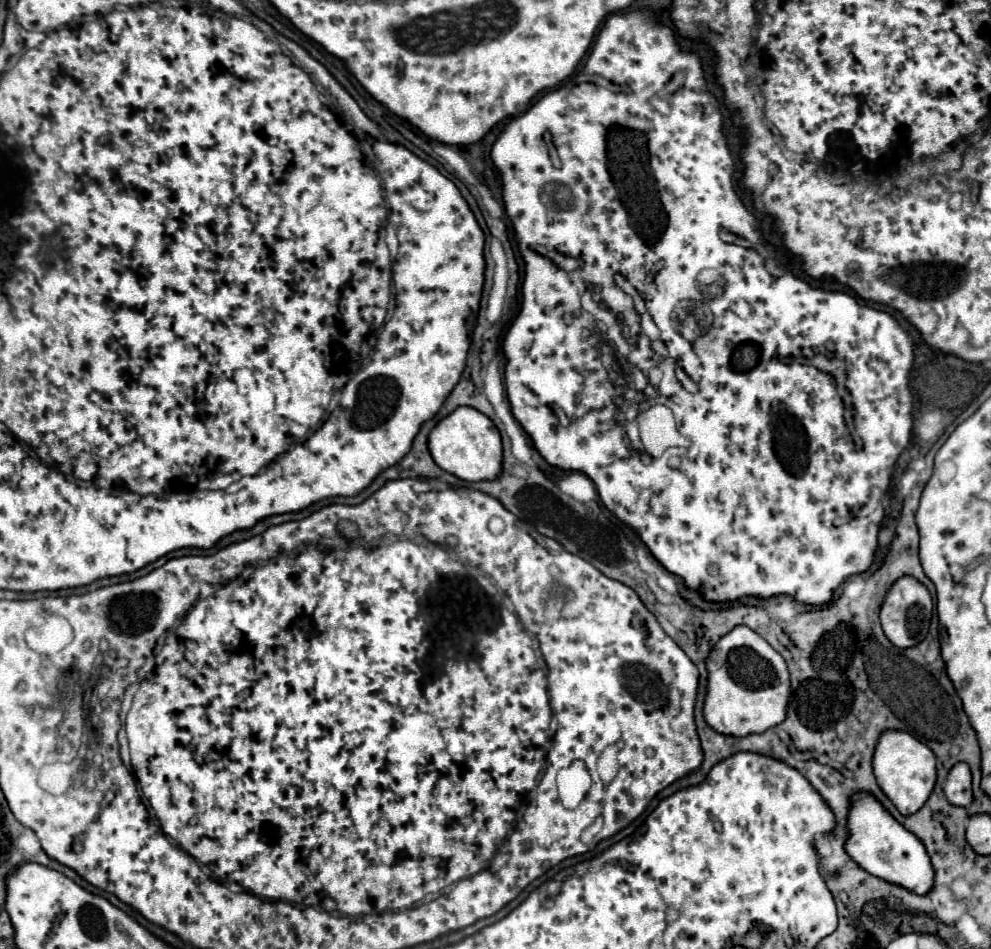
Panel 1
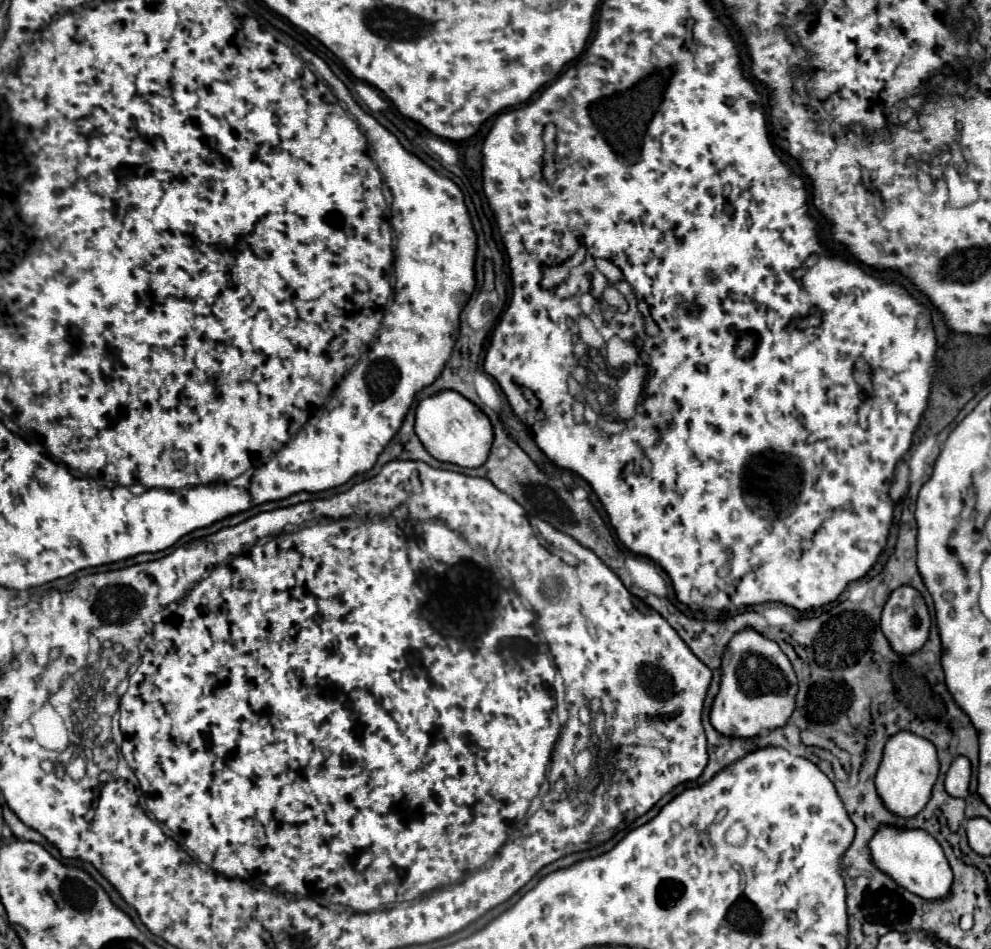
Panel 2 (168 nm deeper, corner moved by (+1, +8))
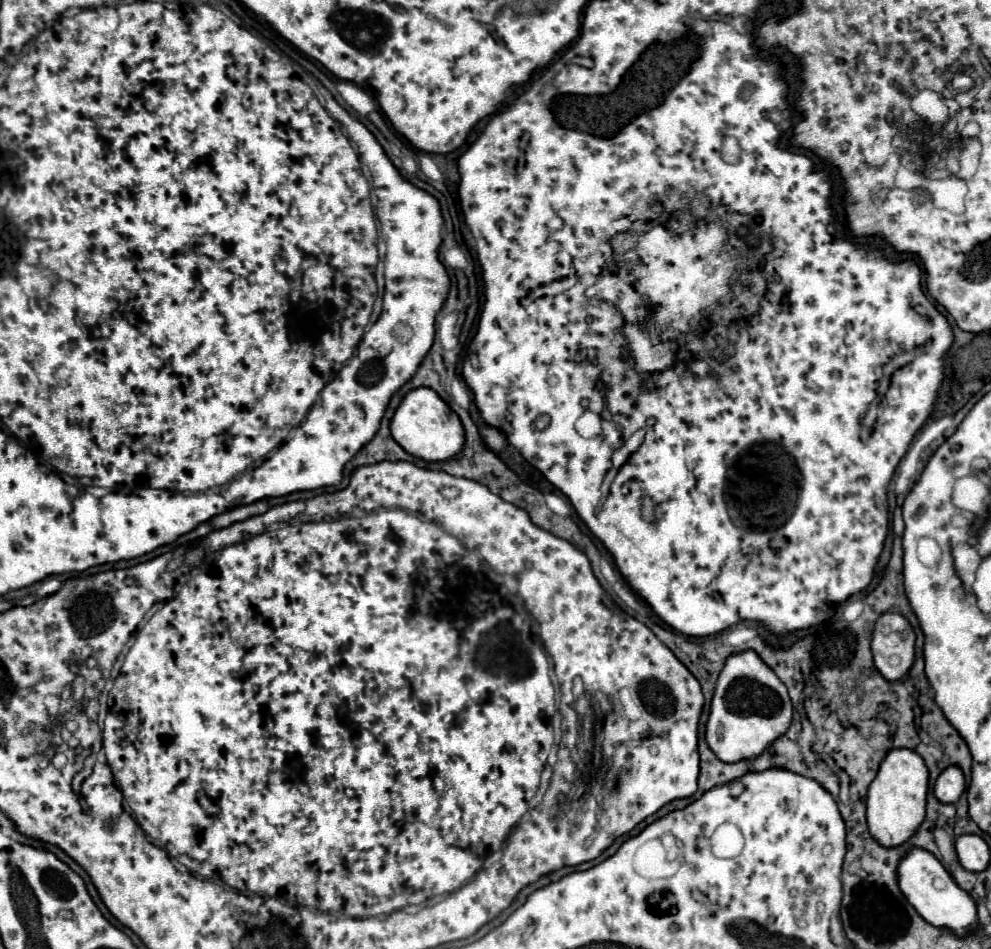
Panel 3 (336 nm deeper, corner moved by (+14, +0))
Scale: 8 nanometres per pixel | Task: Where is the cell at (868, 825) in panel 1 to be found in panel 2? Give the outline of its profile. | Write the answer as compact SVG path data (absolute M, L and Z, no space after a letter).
M882 826L874 838L870 840L872 860L874 864L892 876L902 888L918 894L924 900L948 900L950 888L954 882L954 874L950 864L942 852L942 846L922 830L896 830L890 826Z

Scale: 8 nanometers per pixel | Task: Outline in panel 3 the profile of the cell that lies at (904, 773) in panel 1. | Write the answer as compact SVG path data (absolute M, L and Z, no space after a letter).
M907 748L889 750L867 792L867 824L871 836L883 846L899 846L913 836L925 818L927 788L929 772L923 758Z

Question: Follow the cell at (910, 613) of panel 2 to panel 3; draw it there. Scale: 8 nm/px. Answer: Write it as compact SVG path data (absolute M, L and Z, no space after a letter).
M885 612L877 618L871 652L877 670L887 680L899 680L909 672L915 658L915 632L899 612Z

